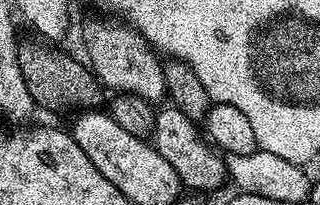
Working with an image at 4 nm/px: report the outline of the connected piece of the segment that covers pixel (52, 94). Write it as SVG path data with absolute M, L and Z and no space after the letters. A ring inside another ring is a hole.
M33 39L37 41L22 40L18 44L19 51L19 71L23 71L23 80L27 82L27 91L31 91L34 102L38 106L46 105L49 109L61 109L64 105L81 105L77 107L97 107L101 101L101 93L103 94L103 86L96 77L93 76L92 69L84 60L76 61L69 53L57 49L56 44L46 43L41 39Z

